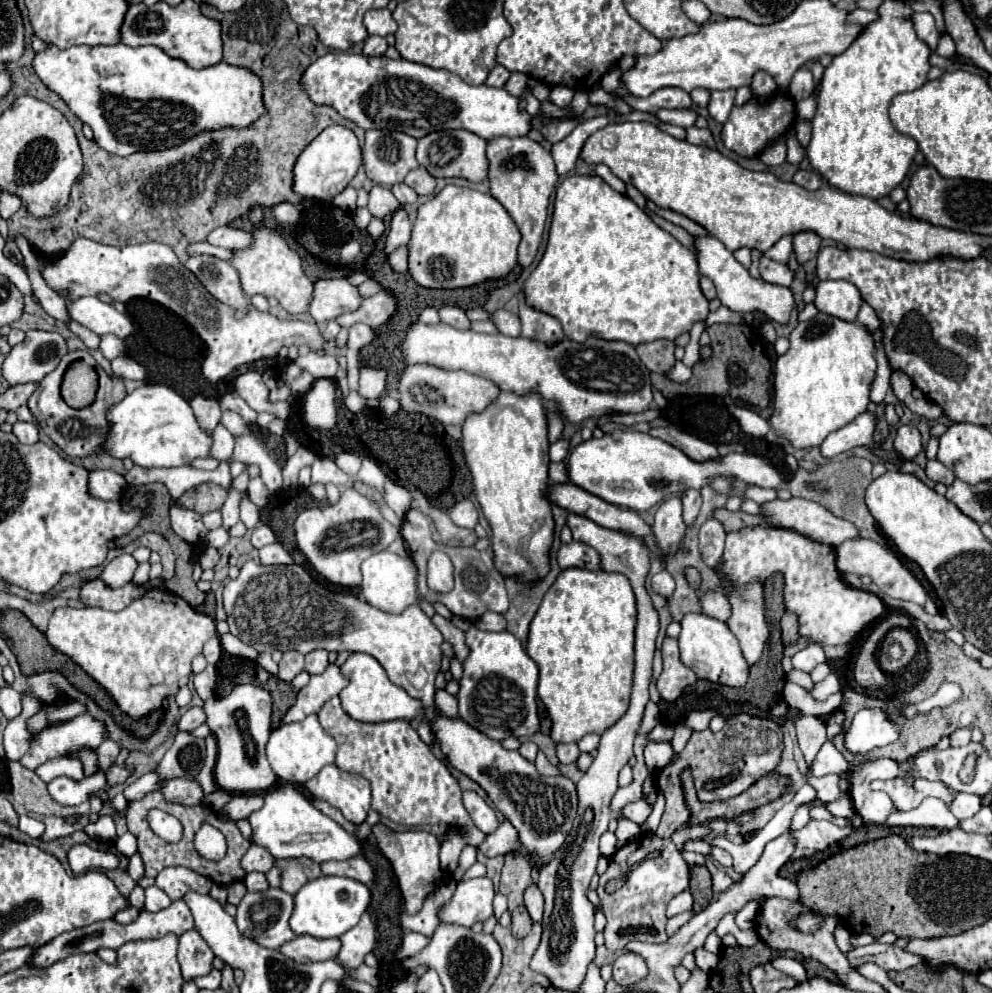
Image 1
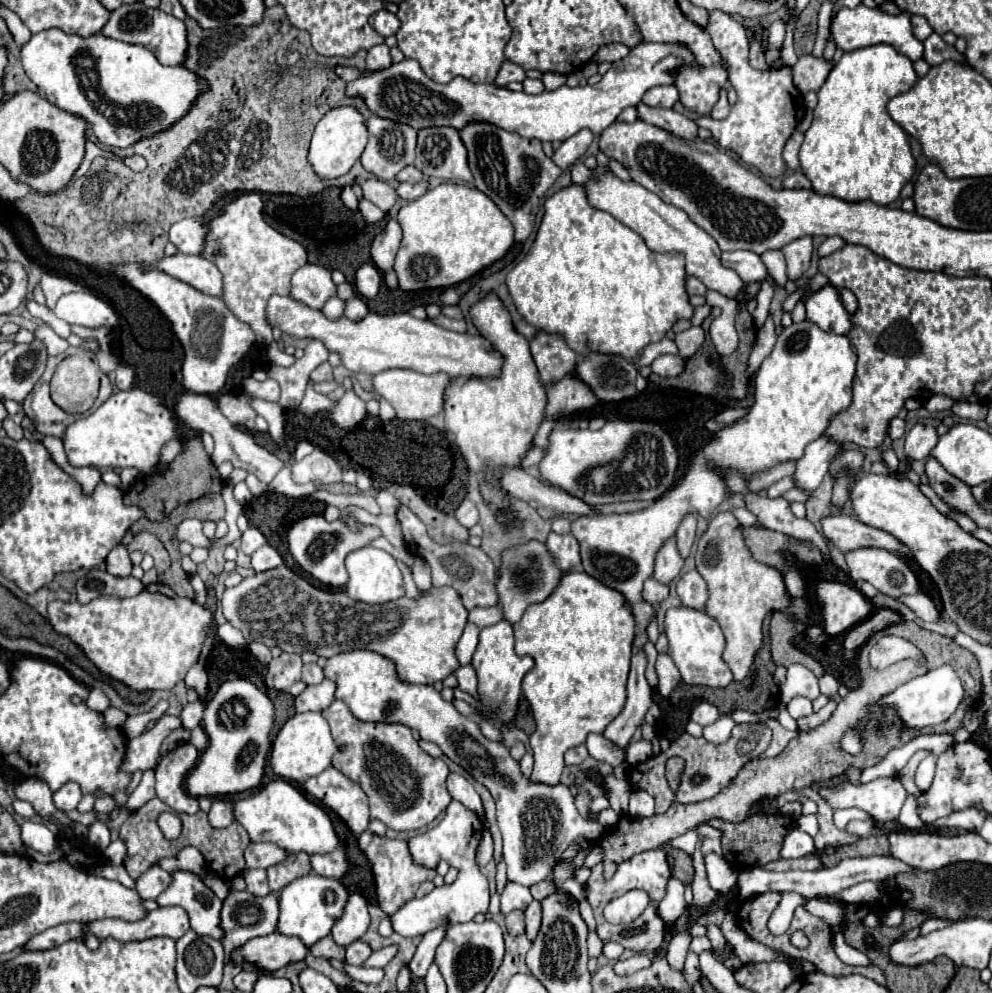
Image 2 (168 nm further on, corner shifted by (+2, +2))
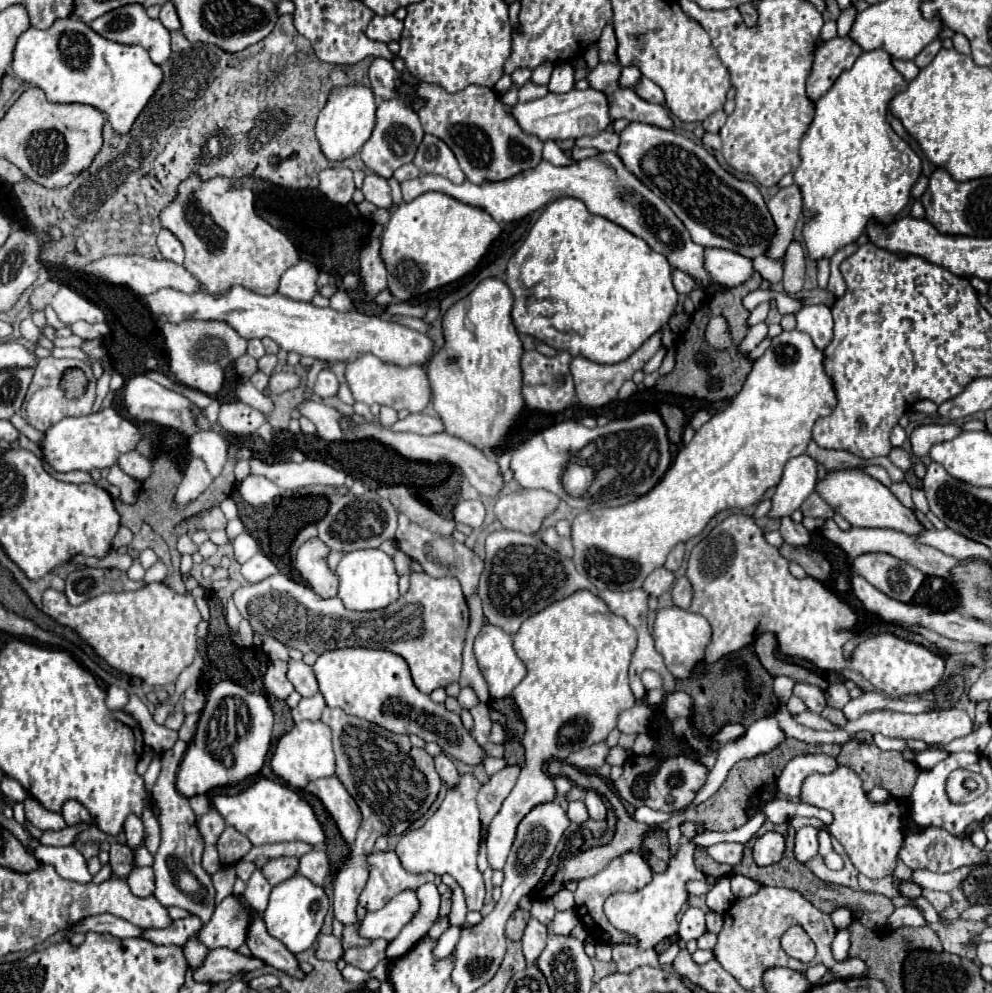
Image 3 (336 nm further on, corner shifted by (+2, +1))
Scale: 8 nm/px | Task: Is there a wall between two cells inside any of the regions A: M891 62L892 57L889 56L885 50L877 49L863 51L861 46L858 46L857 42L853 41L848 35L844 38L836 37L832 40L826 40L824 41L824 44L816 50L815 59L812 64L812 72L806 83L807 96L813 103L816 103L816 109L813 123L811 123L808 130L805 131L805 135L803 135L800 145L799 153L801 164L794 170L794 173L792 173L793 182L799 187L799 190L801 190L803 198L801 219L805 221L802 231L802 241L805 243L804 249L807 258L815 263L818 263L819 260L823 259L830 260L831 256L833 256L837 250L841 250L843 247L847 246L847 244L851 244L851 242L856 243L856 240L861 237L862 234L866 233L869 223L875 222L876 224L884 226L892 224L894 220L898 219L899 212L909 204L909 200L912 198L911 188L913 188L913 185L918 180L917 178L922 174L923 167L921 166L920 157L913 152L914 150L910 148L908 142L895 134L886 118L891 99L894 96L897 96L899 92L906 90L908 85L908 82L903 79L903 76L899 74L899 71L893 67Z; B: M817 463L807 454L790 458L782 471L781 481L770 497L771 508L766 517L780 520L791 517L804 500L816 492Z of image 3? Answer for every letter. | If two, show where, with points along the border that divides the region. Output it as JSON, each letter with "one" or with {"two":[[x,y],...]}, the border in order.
{"A":{"two":[[863,51],[839,76],[816,102]]},"B":"one"}

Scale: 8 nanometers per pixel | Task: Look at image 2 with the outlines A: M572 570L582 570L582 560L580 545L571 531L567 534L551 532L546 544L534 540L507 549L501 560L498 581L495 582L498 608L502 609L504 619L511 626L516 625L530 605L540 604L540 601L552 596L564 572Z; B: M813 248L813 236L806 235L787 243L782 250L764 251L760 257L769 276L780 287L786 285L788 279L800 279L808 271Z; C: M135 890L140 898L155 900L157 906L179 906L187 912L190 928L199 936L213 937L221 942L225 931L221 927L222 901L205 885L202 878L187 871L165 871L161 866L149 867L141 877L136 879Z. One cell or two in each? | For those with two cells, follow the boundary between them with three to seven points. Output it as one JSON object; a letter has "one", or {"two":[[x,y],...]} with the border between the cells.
{"A":{"two":[[546,544],[545,546],[555,565],[563,572]]},"B":{"two":[[782,250],[785,264],[788,278]]},"C":{"two":[[172,872],[172,880],[156,899]]}}

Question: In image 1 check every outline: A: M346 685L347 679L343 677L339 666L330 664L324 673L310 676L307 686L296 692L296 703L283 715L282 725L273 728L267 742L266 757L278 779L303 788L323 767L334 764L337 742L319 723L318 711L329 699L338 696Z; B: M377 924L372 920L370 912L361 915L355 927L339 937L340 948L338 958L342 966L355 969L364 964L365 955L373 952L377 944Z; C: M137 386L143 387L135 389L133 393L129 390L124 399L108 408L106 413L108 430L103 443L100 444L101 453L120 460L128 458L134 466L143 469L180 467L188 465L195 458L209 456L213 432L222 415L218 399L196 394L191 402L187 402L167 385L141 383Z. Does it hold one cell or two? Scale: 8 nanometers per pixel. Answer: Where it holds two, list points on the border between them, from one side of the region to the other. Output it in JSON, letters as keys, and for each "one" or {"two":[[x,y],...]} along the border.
{"A":{"two":[[317,714],[312,712],[301,720],[282,723]]},"B":"one","C":{"two":[[190,402],[190,408],[196,423],[211,436]]}}

